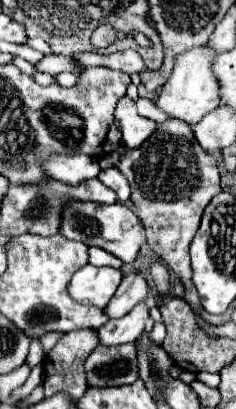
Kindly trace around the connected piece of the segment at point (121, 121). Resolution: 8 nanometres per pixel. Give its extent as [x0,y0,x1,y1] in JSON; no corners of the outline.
[114,96,156,148]

